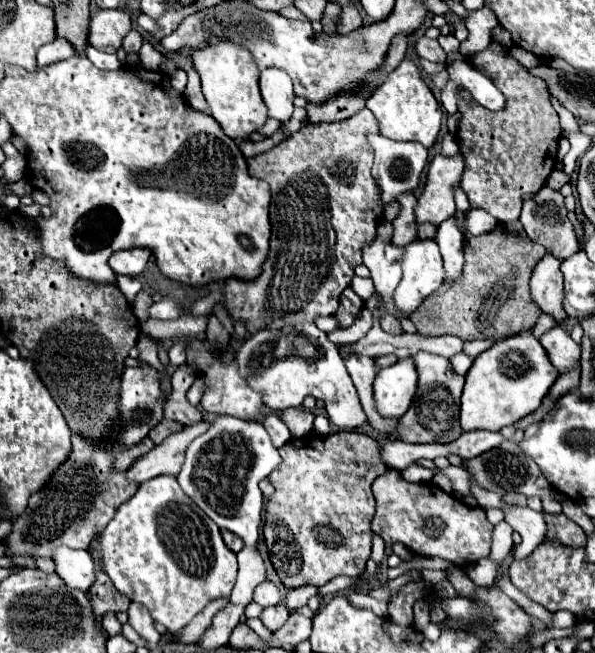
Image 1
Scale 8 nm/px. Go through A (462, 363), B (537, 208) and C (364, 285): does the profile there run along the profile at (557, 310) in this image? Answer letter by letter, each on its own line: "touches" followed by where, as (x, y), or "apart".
A: apart
B: touches (555, 256)
C: apart

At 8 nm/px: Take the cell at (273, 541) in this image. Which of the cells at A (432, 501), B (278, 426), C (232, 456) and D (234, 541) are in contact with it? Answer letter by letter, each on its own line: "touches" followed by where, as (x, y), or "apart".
A: touches (375, 499)
B: touches (284, 444)
C: touches (280, 464)
D: apart

